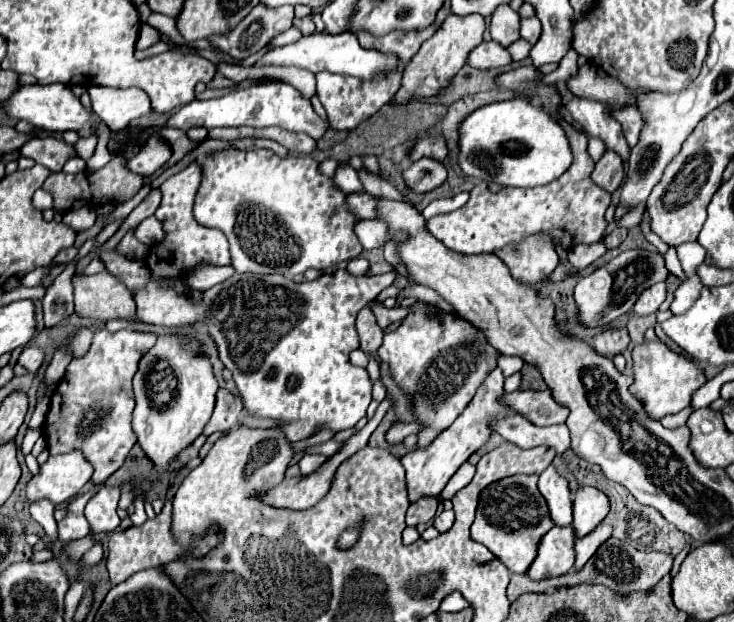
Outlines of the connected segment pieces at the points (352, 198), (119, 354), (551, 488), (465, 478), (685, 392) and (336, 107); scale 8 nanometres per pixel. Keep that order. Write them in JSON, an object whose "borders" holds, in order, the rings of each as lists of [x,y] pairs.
{"borders":[[[[360,193],[360,195],[348,195],[346,203],[354,213],[358,213],[362,219],[376,219],[376,199],[370,193]]],[[[106,329],[96,331],[88,355],[74,359],[68,365],[66,375],[50,397],[50,411],[44,423],[50,455],[78,449],[94,467],[90,479],[94,485],[102,485],[118,471],[130,449],[136,445],[136,435],[130,427],[134,409],[132,377],[136,375],[140,357],[148,353],[154,343],[156,335],[152,333],[136,333],[130,329],[118,333],[108,333]]],[[[552,465],[540,475],[538,489],[548,501],[554,523],[570,525],[572,523],[572,499],[570,499],[568,481],[562,475],[558,475],[558,471]]],[[[468,461],[463,463],[458,471],[452,475],[450,483],[444,487],[444,491],[442,491],[442,495],[440,495],[440,501],[444,501],[444,499],[452,499],[462,487],[466,487],[466,485],[472,481],[475,471],[476,468],[474,465],[470,464]]],[[[652,341],[652,343],[640,343],[632,351],[634,361],[634,385],[632,393],[640,397],[644,403],[644,409],[654,419],[662,419],[668,413],[678,413],[684,407],[690,405],[690,397],[700,385],[704,385],[706,377],[704,371],[682,353],[674,353],[664,341]]],[[[318,73],[316,75],[316,91],[320,97],[320,103],[326,111],[330,129],[334,131],[354,131],[364,119],[372,117],[382,105],[386,105],[394,93],[398,91],[400,85],[400,73],[392,73],[392,77],[374,77],[374,81],[360,81],[354,77],[344,77],[344,75],[334,75],[334,73]]]]}

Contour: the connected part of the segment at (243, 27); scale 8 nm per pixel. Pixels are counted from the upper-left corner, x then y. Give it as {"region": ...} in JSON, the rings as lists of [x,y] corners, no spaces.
{"region":[[[258,5],[230,33],[210,37],[210,43],[234,59],[246,59],[266,47],[278,33],[290,29],[292,19],[294,7],[290,5],[276,9]]]}

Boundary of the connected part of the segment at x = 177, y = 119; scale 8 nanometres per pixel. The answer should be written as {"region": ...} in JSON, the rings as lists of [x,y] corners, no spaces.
{"region":[[[260,81],[256,85],[250,87],[240,87],[236,85],[234,89],[230,89],[230,93],[224,93],[222,97],[216,99],[204,99],[204,101],[192,101],[184,107],[180,107],[180,111],[176,111],[170,121],[170,127],[188,131],[192,127],[206,127],[206,129],[214,129],[214,127],[280,127],[286,131],[302,131],[306,135],[310,135],[312,139],[320,139],[326,131],[328,125],[326,121],[312,109],[310,101],[304,99],[300,95],[300,91],[296,91],[292,85],[284,83],[284,81]]]}

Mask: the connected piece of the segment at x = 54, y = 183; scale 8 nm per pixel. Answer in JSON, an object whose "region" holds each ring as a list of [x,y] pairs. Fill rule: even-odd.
{"region":[[[114,155],[112,161],[100,169],[100,171],[84,171],[78,175],[68,175],[68,173],[50,173],[48,179],[42,185],[46,191],[52,193],[54,197],[54,207],[60,211],[70,211],[70,209],[78,209],[78,207],[92,207],[96,209],[100,205],[102,197],[110,197],[110,199],[120,199],[120,201],[128,201],[132,195],[138,193],[138,189],[142,187],[142,175],[134,175],[126,169],[126,159],[120,155]]]}

